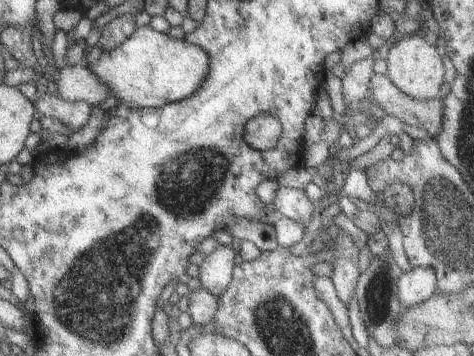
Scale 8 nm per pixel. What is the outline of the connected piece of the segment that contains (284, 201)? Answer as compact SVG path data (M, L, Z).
M280 186L280 188L277 188L275 196L273 196L271 206L283 217L297 221L306 229L313 216L316 204L309 202L304 189Z

